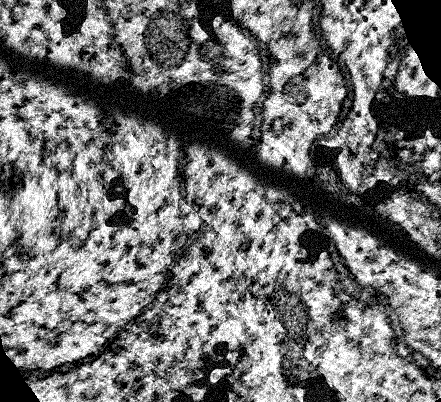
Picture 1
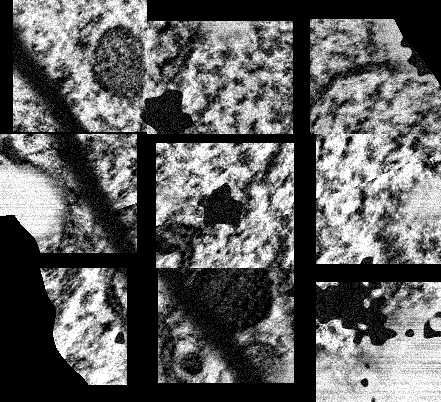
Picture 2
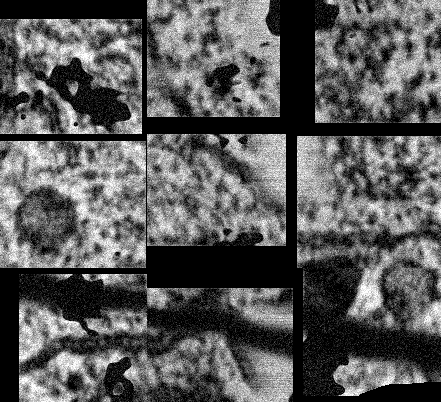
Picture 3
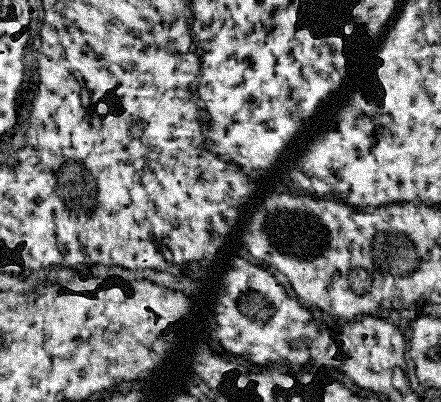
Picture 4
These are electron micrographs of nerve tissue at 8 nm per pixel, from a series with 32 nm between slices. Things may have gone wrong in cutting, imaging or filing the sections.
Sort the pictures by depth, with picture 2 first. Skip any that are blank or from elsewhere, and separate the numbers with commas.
2, 1, 3, 4

